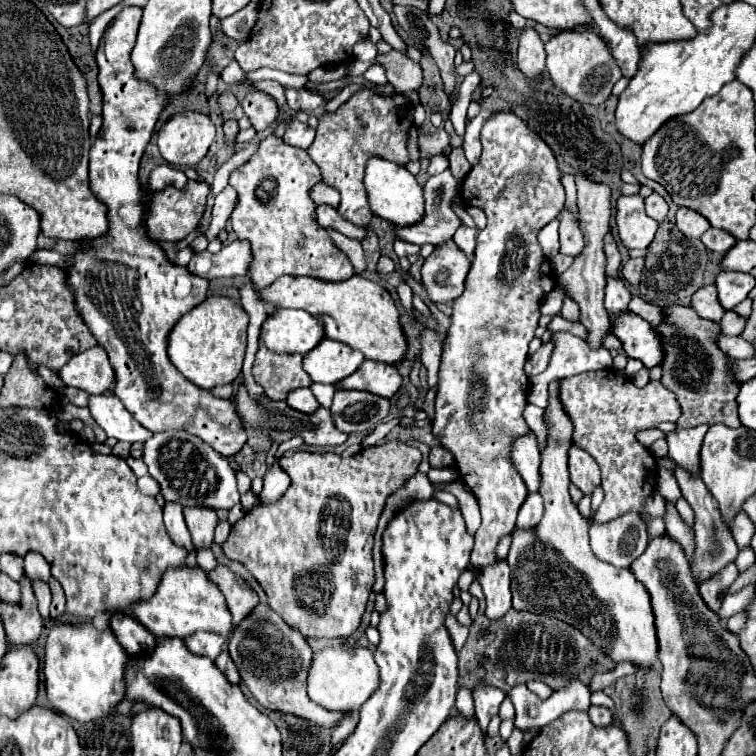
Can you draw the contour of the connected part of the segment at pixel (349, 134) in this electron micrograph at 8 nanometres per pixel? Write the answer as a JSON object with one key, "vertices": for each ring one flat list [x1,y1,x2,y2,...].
{"vertices":[[358,90,336,112,324,112,320,116,316,138,308,148,308,154,322,170,324,182,340,192,342,202,338,206,338,214,342,218,356,226,368,226,372,212,362,184,366,162,372,156,386,156,386,160,406,166,410,162,406,138,412,124,414,104,400,92,382,96,372,90]]}

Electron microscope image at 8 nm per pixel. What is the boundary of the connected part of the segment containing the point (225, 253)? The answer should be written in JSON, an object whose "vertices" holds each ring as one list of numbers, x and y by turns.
{"vertices":[[234,240,232,244,224,246,218,254,210,254,208,250,198,252,188,262,188,270,200,278,214,280,214,278,238,278,248,274,248,266,252,262,250,244,244,240]]}

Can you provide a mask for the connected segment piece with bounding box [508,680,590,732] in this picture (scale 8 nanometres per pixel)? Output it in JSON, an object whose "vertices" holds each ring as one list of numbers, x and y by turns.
{"vertices":[[572,680,568,686,556,690,548,700,540,700,524,684,512,688,508,696,516,708,514,728,518,728,520,732,542,730,564,712,588,710,590,706,588,684,582,684,578,680]]}

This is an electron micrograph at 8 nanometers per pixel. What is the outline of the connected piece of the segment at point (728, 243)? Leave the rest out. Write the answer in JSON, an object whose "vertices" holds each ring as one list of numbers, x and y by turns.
{"vertices":[[710,228,708,232,704,232,700,240,704,242,704,246,708,250,712,250,712,252,716,252,720,256,724,256,736,244,736,238,732,238,728,232,716,230,716,228]]}

